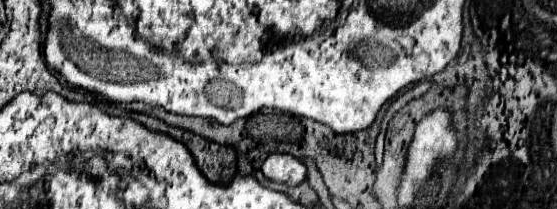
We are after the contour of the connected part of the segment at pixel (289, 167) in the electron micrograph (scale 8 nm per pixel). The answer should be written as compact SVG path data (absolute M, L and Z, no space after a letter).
M271 153L261 167L263 175L271 181L285 183L285 185L301 185L307 179L307 167L303 161L295 159L293 155L285 153Z

